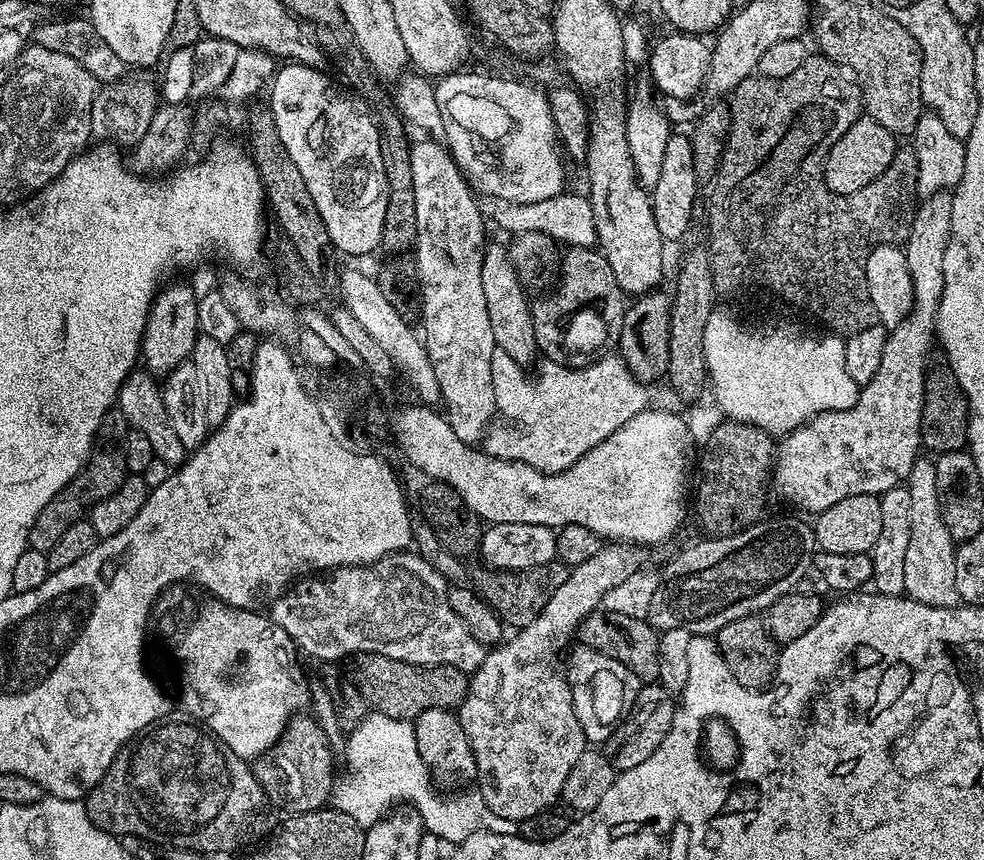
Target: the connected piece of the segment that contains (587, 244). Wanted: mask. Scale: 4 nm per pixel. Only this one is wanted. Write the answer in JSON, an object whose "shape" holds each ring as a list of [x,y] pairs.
{"shape":[[[565,190],[559,196],[551,196],[542,202],[526,202],[525,204],[519,204],[517,200],[503,200],[481,195],[478,203],[485,221],[492,223],[493,220],[502,231],[508,232],[507,234],[544,232],[561,245],[574,248],[590,248],[596,244],[594,210],[592,201],[587,195],[575,196],[571,190]]]}

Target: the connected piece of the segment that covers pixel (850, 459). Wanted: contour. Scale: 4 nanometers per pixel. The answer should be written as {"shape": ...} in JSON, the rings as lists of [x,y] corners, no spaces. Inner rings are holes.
{"shape":[[[945,190],[925,196],[917,203],[913,214],[913,228],[909,238],[902,245],[906,266],[912,279],[912,309],[900,325],[889,331],[886,342],[880,348],[880,361],[867,384],[860,389],[860,396],[846,410],[820,412],[817,416],[795,428],[779,441],[770,477],[771,487],[784,500],[797,504],[804,512],[819,514],[830,510],[834,502],[858,494],[880,496],[903,485],[908,479],[914,462],[921,455],[922,402],[924,401],[924,379],[930,367],[928,355],[934,348],[936,335],[936,312],[944,289],[944,263],[946,246],[950,246],[952,229],[952,192]]]}

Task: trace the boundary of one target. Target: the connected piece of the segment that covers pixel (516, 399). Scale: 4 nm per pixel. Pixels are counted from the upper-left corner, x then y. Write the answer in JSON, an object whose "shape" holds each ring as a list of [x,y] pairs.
{"shape":[[[496,351],[492,355],[492,385],[494,392],[500,392],[500,404],[504,404],[504,413],[500,417],[508,416],[508,428],[500,428],[500,452],[504,452],[504,460],[520,460],[524,464],[534,466],[540,472],[561,472],[566,470],[582,454],[594,450],[598,442],[602,442],[614,434],[634,414],[645,411],[649,407],[649,385],[641,380],[635,380],[628,372],[626,362],[619,355],[609,354],[595,360],[585,368],[567,368],[561,364],[544,362],[531,380],[527,376],[525,365],[514,362],[510,354]]]}

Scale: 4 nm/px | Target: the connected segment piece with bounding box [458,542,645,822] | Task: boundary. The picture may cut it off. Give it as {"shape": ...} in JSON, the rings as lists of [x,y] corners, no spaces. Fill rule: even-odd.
{"shape":[[[619,542],[605,543],[598,554],[590,558],[590,562],[577,564],[569,571],[566,582],[562,582],[562,586],[558,586],[558,590],[550,594],[550,602],[542,606],[534,622],[495,645],[485,655],[480,669],[471,673],[468,693],[460,704],[458,715],[474,754],[478,791],[488,809],[498,818],[519,822],[553,807],[561,799],[560,791],[570,775],[570,769],[586,750],[584,731],[578,722],[572,691],[568,685],[564,655],[577,639],[580,623],[603,605],[606,590],[614,590],[614,586],[618,586],[622,578],[630,578],[630,574],[642,567],[645,563],[644,552],[645,549],[640,546]]]}

